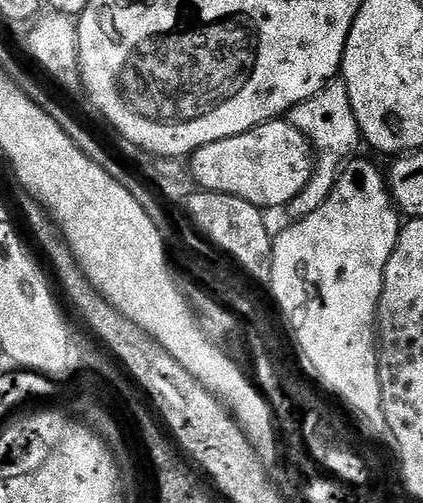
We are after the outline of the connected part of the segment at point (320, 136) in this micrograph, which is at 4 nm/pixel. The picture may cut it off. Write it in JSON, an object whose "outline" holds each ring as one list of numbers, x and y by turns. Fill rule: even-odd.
{"outline":[[341,78,331,80,312,98,290,109,288,119,292,126,296,126,296,130,300,130,309,138,310,147,316,153,314,173,308,186,304,186,304,190,300,190,300,194,296,194,296,198,292,198,288,206,291,217,301,218,312,214,312,210,320,210,320,206,324,206,328,194,332,194,334,183,338,180,338,174,344,161,351,155,349,152,360,144,360,133,356,114,352,114,352,102,348,98,346,84]]}

